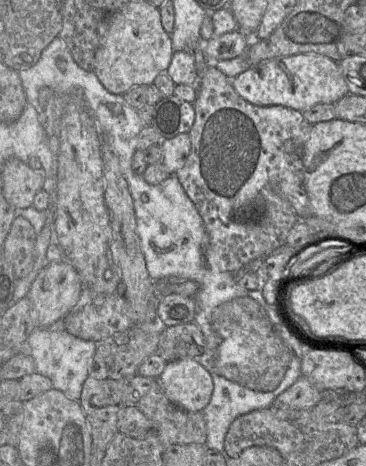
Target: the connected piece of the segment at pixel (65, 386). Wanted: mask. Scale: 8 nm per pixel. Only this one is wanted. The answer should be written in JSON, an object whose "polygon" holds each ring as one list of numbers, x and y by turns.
{"polygon":[[61,324,49,328,37,327,28,337,25,349,16,352,29,353,35,363,35,371,48,377,54,389,73,400,80,400,83,384,89,375,91,360,96,349,105,341,85,341,69,334]]}

